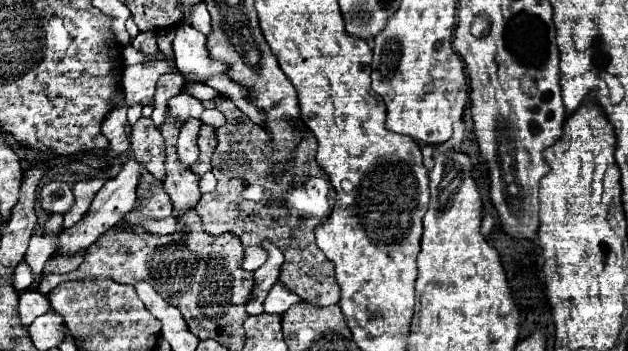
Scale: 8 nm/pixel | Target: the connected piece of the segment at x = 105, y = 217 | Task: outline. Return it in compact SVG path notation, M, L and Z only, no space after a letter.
M130 158L130 160L124 164L122 172L120 172L118 176L110 178L110 180L100 188L100 192L96 194L96 198L94 198L94 202L92 202L88 214L86 214L78 224L74 224L72 228L68 228L68 230L62 232L62 236L60 236L60 240L62 240L60 254L72 256L72 254L80 252L82 248L88 248L88 246L94 244L106 230L114 228L114 226L134 208L134 202L136 202L136 182L138 182L138 176L140 176L142 170L144 170L144 166L138 164L134 158Z

